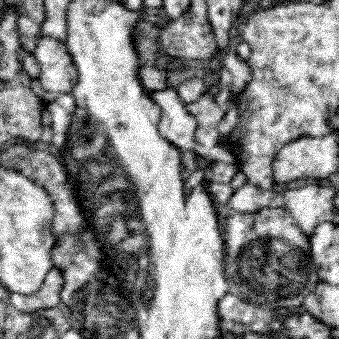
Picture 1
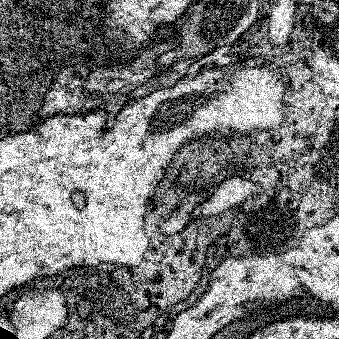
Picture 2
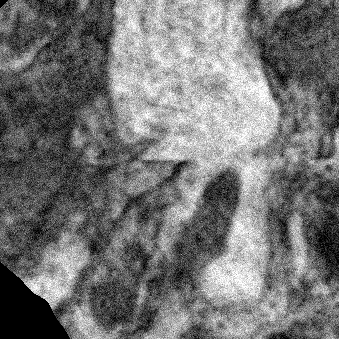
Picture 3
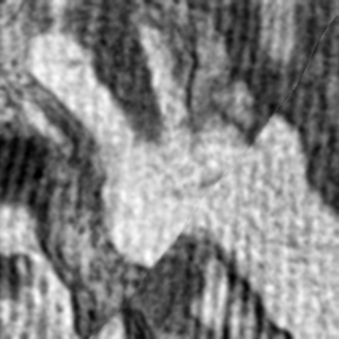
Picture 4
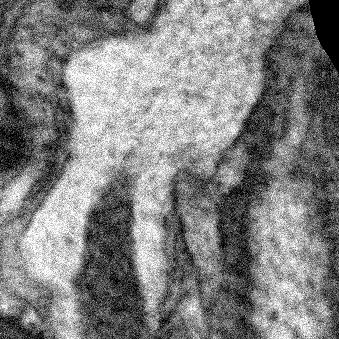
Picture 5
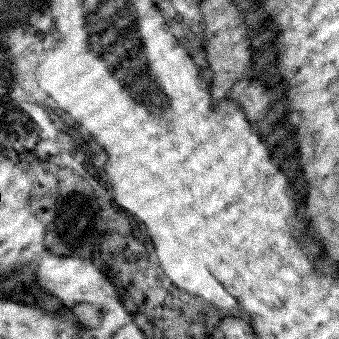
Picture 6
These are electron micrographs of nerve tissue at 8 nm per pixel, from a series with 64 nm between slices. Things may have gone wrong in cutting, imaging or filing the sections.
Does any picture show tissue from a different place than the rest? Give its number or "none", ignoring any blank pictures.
1

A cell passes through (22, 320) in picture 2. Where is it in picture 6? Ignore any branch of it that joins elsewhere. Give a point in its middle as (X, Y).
(238, 333)

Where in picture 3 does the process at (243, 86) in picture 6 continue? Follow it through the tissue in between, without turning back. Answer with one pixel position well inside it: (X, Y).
(92, 125)

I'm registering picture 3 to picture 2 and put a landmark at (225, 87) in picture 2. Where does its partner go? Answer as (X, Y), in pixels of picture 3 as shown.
(209, 245)

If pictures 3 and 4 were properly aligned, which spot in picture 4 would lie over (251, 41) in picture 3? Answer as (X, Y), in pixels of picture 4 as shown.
(212, 250)

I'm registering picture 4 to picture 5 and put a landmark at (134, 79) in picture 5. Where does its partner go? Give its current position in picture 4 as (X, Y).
(164, 213)

